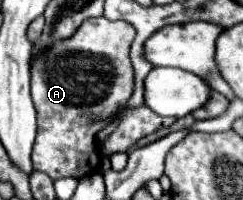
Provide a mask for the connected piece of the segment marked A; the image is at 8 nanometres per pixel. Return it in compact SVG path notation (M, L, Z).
M106 17L86 19L72 39L56 43L44 55L32 61L32 99L38 111L38 135L32 151L34 169L54 181L60 177L82 179L100 169L100 151L96 135L122 111L134 91L134 67L130 63L130 45L136 29L126 21L108 21Z

